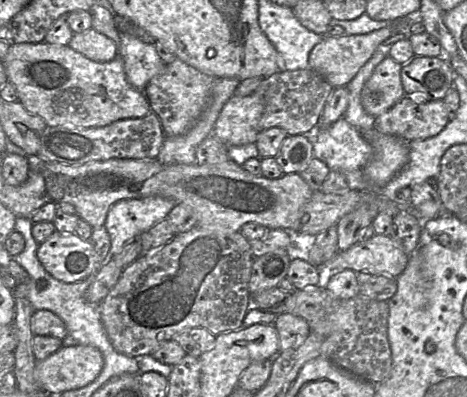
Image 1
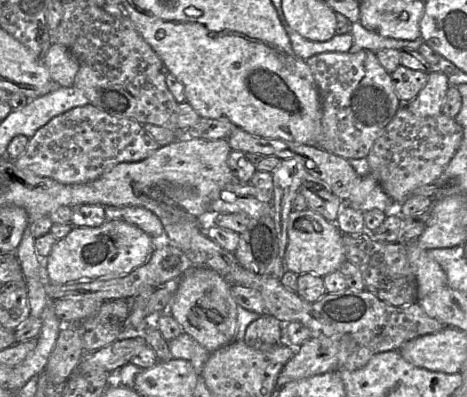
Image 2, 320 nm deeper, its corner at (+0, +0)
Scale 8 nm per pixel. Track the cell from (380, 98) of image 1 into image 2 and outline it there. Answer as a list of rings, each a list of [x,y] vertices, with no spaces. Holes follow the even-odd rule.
[[[370,50],[357,53],[325,52],[313,55],[305,61],[315,80],[321,103],[322,117],[316,147],[347,160],[367,158],[377,137],[402,105],[394,90],[391,73],[380,64],[376,52]]]

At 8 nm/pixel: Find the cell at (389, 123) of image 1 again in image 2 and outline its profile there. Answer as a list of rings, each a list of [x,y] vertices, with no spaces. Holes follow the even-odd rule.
[[[434,69],[429,72],[426,85],[418,95],[405,105],[417,117],[431,117],[441,114],[442,105],[450,86],[447,76]]]

